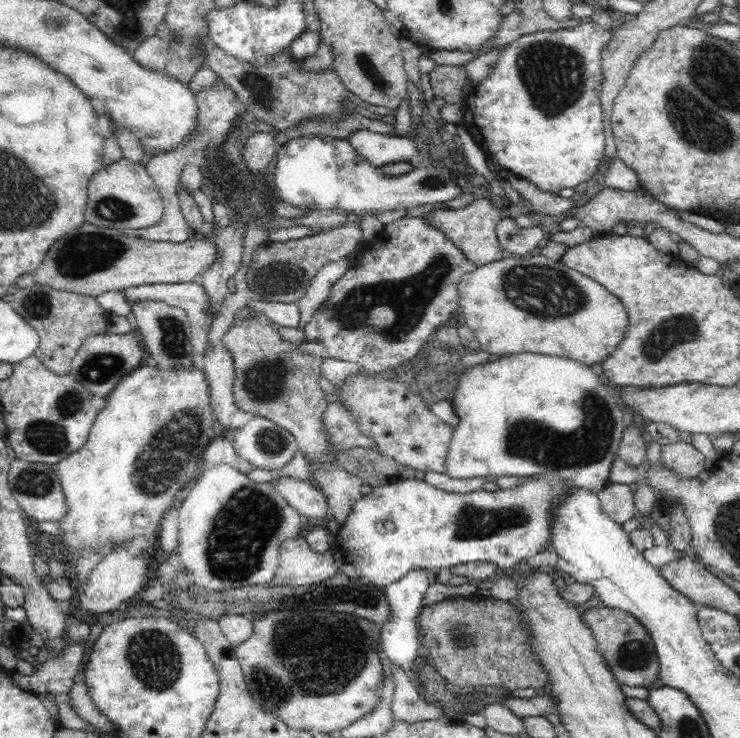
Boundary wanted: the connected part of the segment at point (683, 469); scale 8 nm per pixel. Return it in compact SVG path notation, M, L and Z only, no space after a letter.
M679 441L661 448L662 463L672 467L681 478L696 478L704 471L704 457L692 445Z

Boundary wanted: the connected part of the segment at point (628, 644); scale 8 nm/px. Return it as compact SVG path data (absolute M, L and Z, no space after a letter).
M594 607L582 615L583 624L592 631L598 653L605 660L606 667L614 676L616 684L642 686L649 689L652 682L658 678L659 666L656 652L654 652L654 644L650 641L646 628L622 609Z

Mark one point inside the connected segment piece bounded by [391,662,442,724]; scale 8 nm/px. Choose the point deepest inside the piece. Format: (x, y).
(407, 705)

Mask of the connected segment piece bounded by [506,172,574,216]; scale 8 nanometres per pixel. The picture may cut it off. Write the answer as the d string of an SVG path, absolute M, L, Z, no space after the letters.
M507 172L506 177L512 188L521 194L521 198L530 202L534 212L548 216L558 216L568 212L574 206L573 199L562 198L555 193L540 191L530 181L520 179L520 177L516 177L510 172Z

